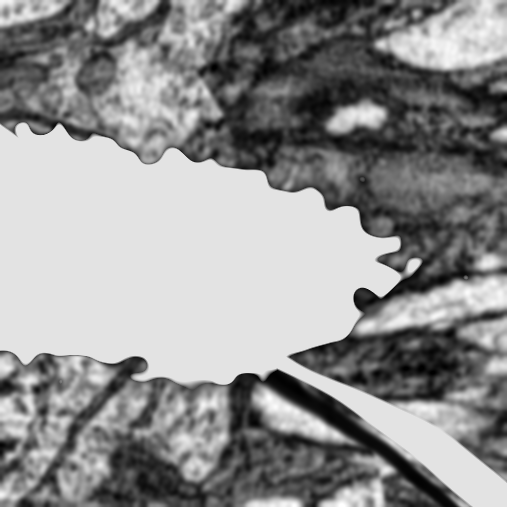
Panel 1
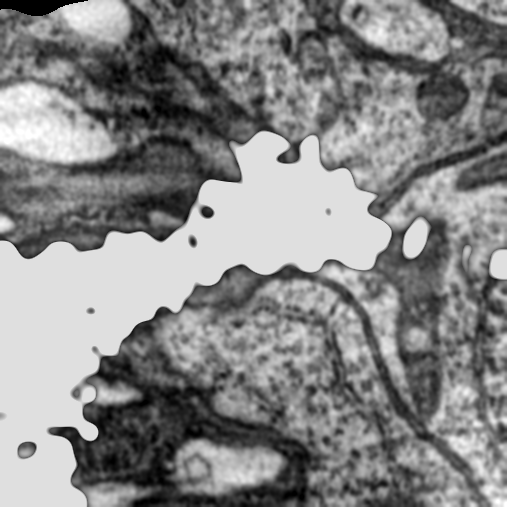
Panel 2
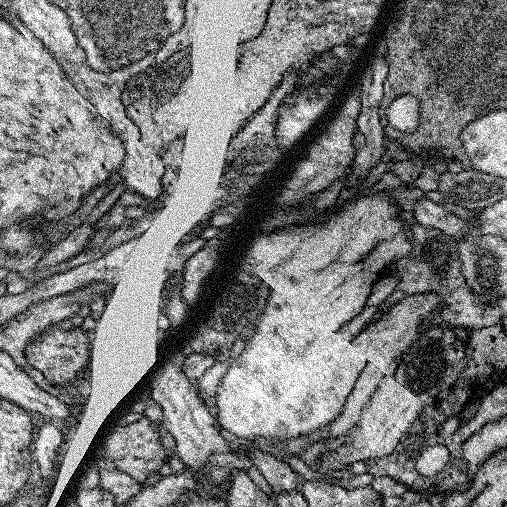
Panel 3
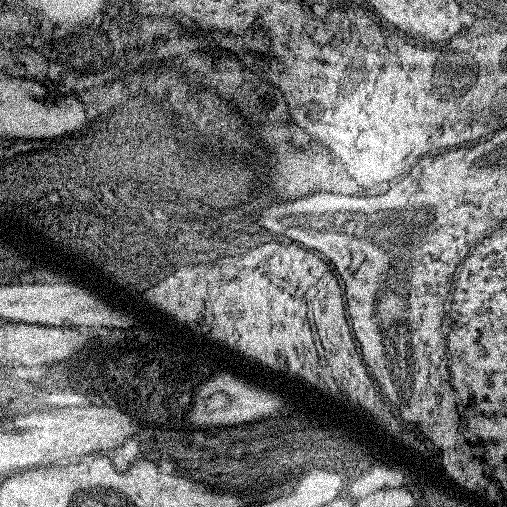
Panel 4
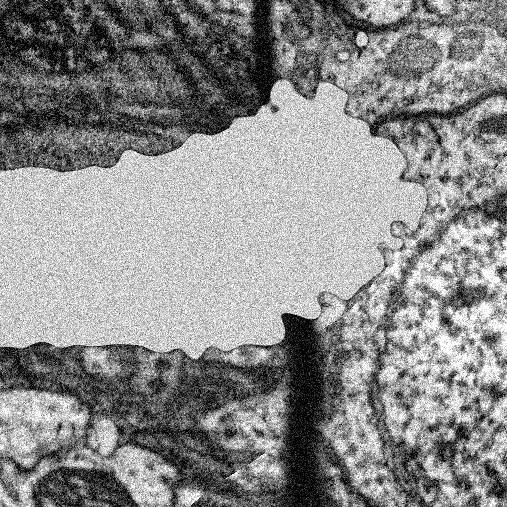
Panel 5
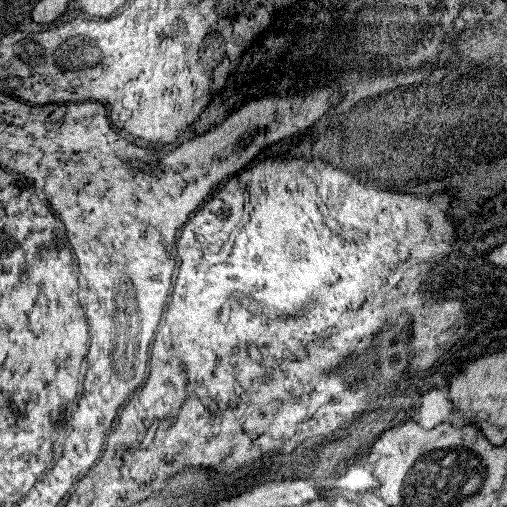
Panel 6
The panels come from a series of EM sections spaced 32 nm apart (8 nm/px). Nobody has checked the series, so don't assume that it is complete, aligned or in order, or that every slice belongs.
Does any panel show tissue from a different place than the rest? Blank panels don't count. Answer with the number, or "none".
3

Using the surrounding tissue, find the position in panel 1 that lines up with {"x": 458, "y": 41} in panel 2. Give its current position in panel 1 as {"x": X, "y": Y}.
{"x": 89, "y": 26}

